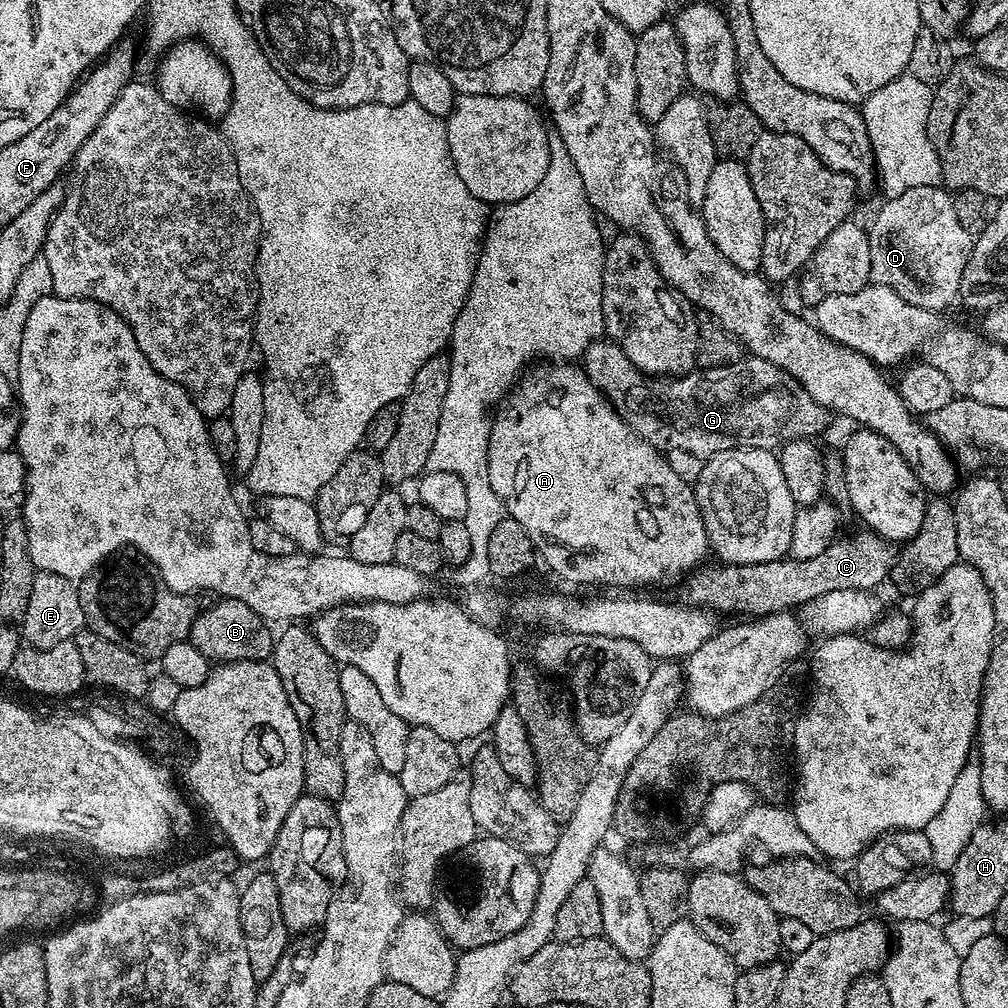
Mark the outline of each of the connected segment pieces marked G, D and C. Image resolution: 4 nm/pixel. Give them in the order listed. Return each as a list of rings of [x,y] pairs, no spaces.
[[[601,338],[582,353],[582,371],[588,380],[604,393],[604,399],[637,434],[662,454],[667,453],[668,444],[676,452],[689,452],[692,456],[707,458],[722,450],[735,448],[779,449],[786,440],[816,438],[828,424],[830,413],[823,408],[797,380],[786,370],[765,360],[745,358],[737,364],[711,369],[712,380],[700,380],[701,373],[689,370],[683,376],[665,378],[648,376],[639,372],[626,358],[622,349],[607,338]]]
[[[914,186],[906,194],[883,201],[872,228],[867,229],[871,283],[894,290],[910,306],[922,306],[932,312],[957,303],[974,236],[958,222],[952,197],[953,193],[943,186]]]
[[[859,531],[845,540],[833,540],[832,545],[815,558],[785,558],[757,564],[712,562],[712,565],[701,566],[689,572],[683,581],[684,596],[688,599],[685,601],[693,608],[706,608],[713,614],[753,612],[751,615],[759,618],[773,612],[788,612],[834,590],[879,589],[879,584],[892,575],[897,545],[874,531]]]

